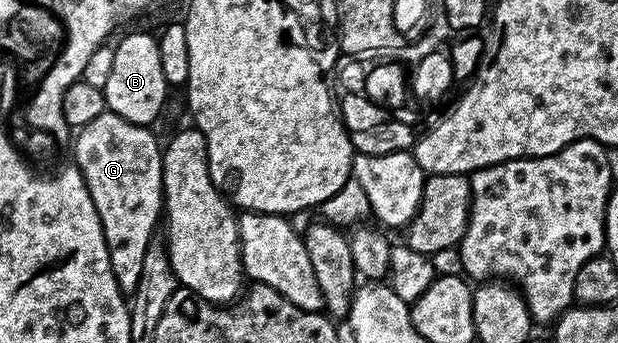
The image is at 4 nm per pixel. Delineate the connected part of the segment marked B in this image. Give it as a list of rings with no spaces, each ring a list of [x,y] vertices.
[[[131,32],[120,44],[116,43],[114,49],[113,70],[109,74],[109,82],[105,82],[103,87],[103,97],[107,99],[108,109],[134,124],[154,125],[169,91],[165,74],[161,74],[158,39],[147,32]]]

